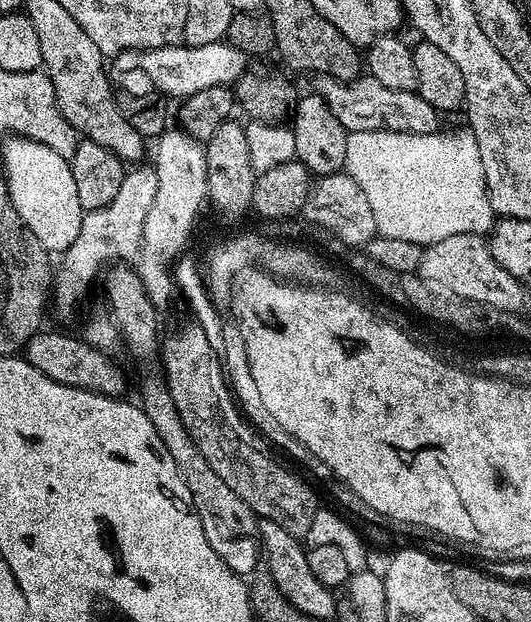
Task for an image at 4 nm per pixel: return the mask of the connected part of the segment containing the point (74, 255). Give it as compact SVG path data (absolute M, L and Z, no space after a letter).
M132 166L125 171L122 186L118 186L118 194L114 194L106 206L84 213L78 238L74 238L74 242L59 257L60 264L58 260L54 272L54 298L56 294L58 307L70 308L78 303L87 294L88 284L95 280L97 283L102 269L109 262L128 258L124 256L132 258L139 253L142 226L146 222L146 214L150 212L150 202L154 202L154 193L158 190L155 167L140 167L144 166Z

